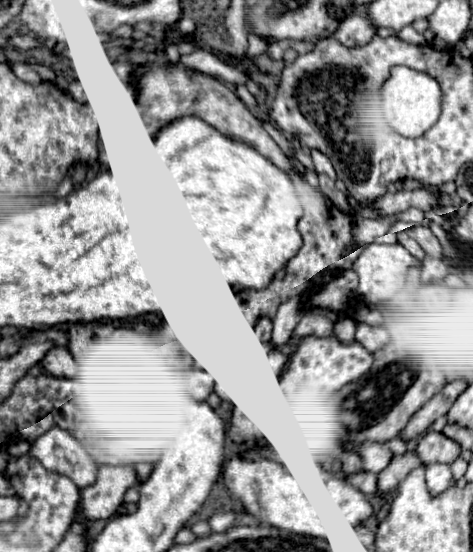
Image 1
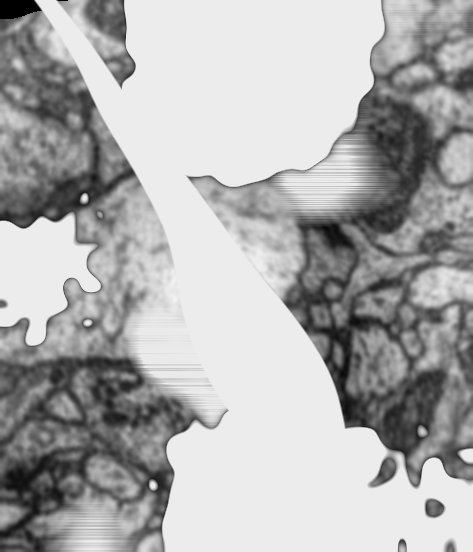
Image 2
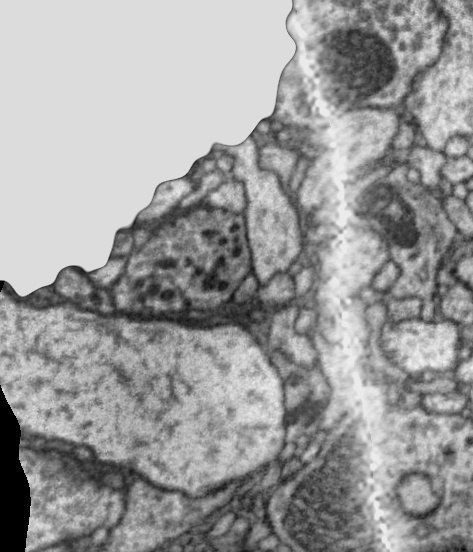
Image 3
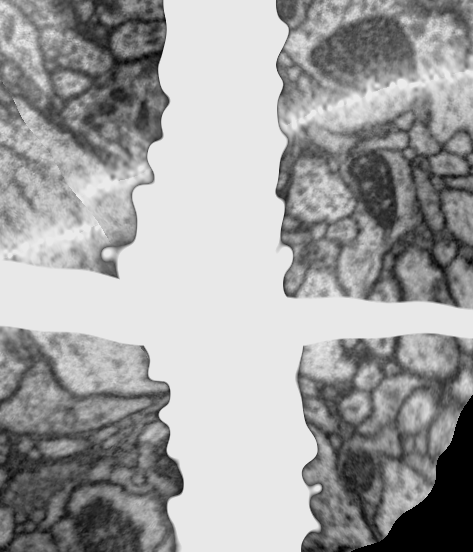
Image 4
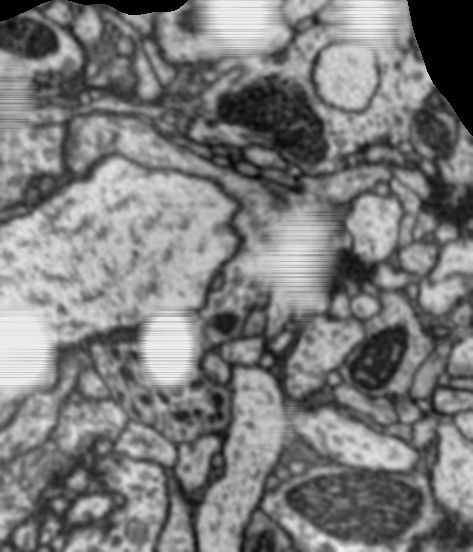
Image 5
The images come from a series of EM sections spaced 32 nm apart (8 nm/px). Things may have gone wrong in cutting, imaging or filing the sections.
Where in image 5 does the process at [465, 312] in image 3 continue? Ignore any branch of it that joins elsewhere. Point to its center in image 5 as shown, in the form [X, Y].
[421, 257]

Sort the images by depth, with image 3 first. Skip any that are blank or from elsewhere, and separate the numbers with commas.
3, 2, 4, 1, 5

